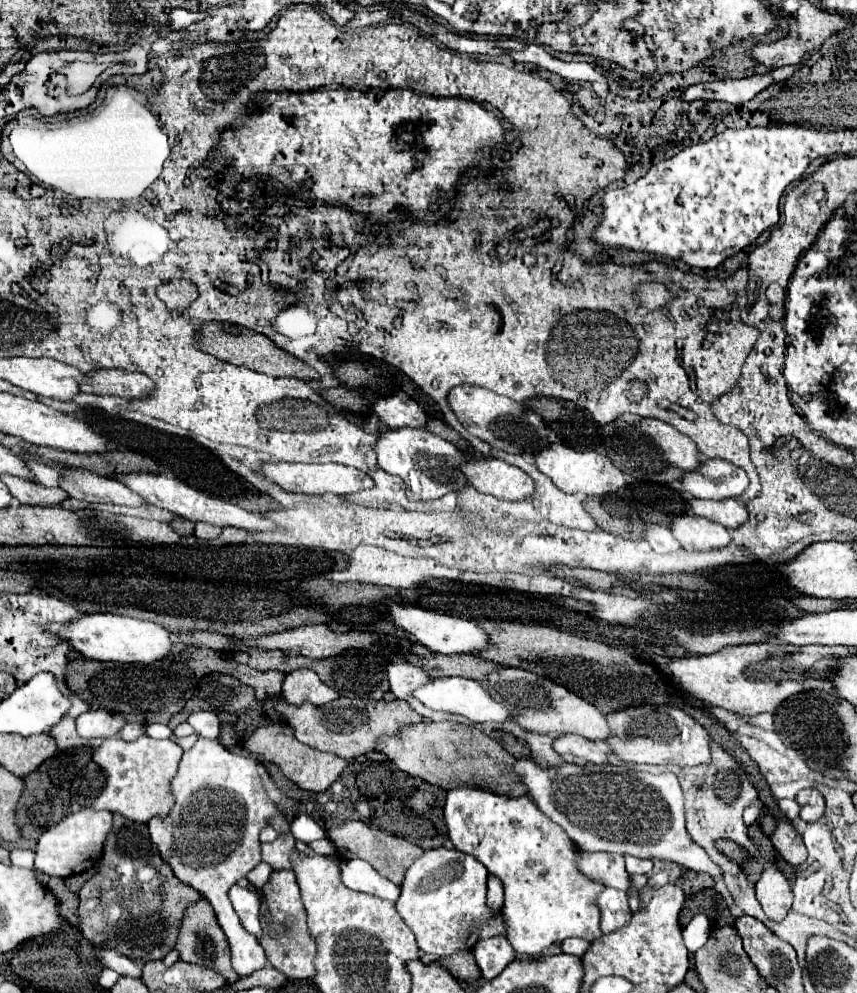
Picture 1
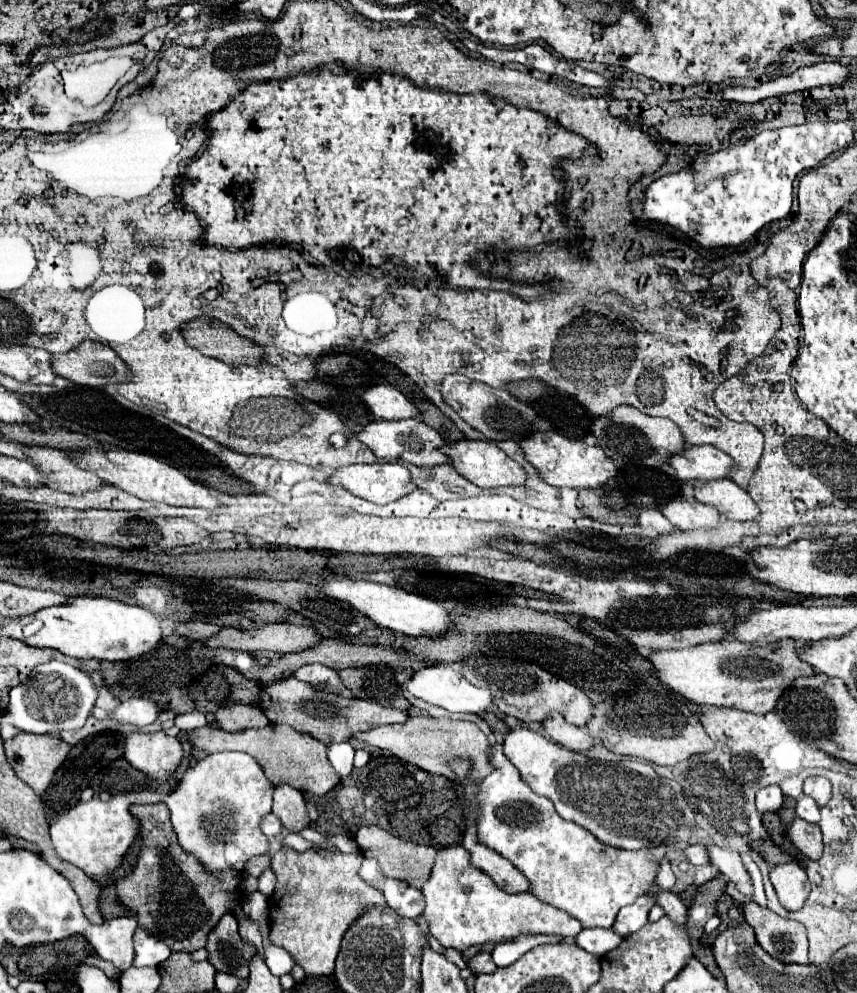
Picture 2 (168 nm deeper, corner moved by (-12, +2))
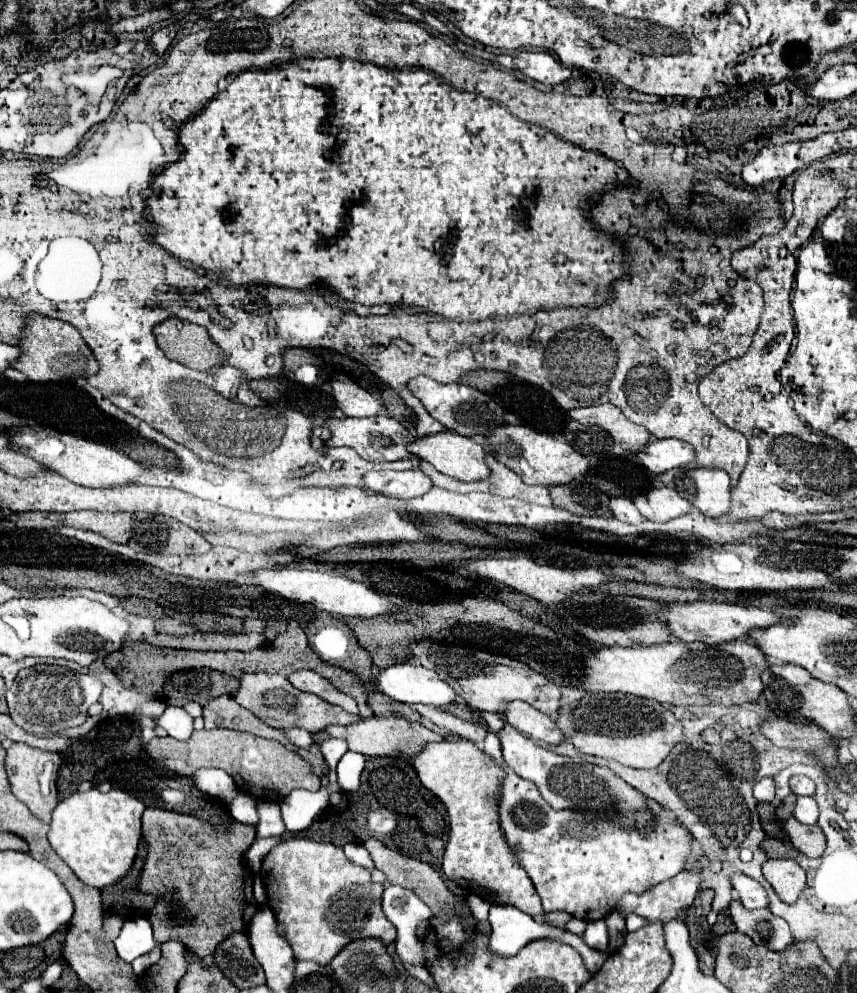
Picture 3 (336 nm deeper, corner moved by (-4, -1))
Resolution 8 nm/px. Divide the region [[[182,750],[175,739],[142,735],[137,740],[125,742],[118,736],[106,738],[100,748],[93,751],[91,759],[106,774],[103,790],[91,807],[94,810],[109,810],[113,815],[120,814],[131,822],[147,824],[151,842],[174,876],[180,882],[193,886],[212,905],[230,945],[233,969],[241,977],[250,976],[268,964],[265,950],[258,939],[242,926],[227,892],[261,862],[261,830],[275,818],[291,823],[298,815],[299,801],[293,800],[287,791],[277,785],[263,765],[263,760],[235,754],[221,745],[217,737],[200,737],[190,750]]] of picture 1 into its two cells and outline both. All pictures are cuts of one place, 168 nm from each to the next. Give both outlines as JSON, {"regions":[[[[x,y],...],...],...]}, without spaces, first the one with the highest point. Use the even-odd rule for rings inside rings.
{"regions":[[[[142,735],[137,740],[125,742],[118,736],[106,738],[100,748],[93,751],[91,761],[94,761],[106,774],[106,782],[96,799],[91,803],[94,810],[109,810],[113,815],[120,814],[131,822],[147,824],[153,817],[165,818],[172,811],[175,797],[171,792],[171,782],[176,777],[183,749],[176,744],[175,739],[155,739]]],[[[217,737],[198,738],[190,750],[183,752],[176,777],[171,782],[171,792],[175,797],[172,811],[165,818],[153,817],[147,823],[151,842],[156,846],[160,857],[172,869],[174,876],[180,882],[193,886],[199,895],[204,896],[212,905],[230,945],[232,967],[241,977],[250,976],[268,963],[265,950],[258,939],[242,926],[230,904],[227,892],[233,884],[246,878],[252,868],[261,862],[261,830],[275,818],[291,823],[298,815],[299,808],[299,801],[293,800],[287,791],[277,785],[263,763],[260,759],[235,754],[221,745]]]]}

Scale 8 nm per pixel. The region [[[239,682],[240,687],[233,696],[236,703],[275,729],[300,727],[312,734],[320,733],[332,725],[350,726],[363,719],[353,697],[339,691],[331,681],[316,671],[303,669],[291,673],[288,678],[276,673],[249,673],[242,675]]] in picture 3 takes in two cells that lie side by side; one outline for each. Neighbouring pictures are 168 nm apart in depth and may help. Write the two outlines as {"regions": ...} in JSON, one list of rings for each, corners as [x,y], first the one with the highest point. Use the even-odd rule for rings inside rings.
{"regions":[[[[303,669],[291,673],[287,678],[290,683],[299,691],[312,693],[317,697],[321,697],[324,701],[331,705],[339,705],[348,713],[359,714],[359,706],[350,695],[339,691],[331,681],[325,679],[323,675],[319,675],[316,671]]],[[[249,673],[239,679],[240,687],[233,696],[236,703],[248,709],[264,724],[281,730],[300,727],[312,733],[320,733],[332,725],[350,726],[363,719],[359,714],[348,713],[339,705],[331,705],[312,693],[299,691],[287,677],[276,673]]]]}

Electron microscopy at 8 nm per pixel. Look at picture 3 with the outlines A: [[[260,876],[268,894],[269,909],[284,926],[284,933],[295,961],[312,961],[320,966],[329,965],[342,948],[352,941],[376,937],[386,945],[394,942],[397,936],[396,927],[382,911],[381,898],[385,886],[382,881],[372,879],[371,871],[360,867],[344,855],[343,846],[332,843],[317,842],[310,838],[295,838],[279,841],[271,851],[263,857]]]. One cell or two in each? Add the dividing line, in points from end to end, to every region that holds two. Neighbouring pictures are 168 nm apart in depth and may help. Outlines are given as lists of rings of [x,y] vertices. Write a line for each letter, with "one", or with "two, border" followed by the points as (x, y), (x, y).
A: one

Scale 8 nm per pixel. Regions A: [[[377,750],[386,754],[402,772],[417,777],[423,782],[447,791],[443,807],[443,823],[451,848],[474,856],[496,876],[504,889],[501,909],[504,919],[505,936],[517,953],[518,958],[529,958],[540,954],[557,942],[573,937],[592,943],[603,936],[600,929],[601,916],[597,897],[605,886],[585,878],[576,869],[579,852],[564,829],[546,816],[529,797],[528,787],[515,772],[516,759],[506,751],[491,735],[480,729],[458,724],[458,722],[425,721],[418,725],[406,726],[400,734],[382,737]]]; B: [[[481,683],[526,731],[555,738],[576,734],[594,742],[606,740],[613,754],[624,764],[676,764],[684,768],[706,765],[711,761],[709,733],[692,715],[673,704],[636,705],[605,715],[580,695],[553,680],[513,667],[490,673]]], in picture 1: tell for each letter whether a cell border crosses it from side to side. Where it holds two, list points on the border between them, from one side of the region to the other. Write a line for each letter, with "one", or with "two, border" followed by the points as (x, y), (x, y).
A: two, border (447, 791), (455, 787), (467, 786), (487, 789), (508, 797), (521, 795), (528, 797)
B: two, border (607, 715), (606, 722), (611, 734), (605, 739)

